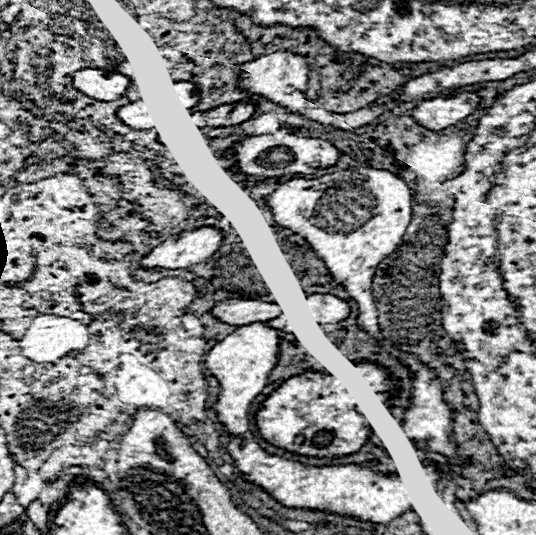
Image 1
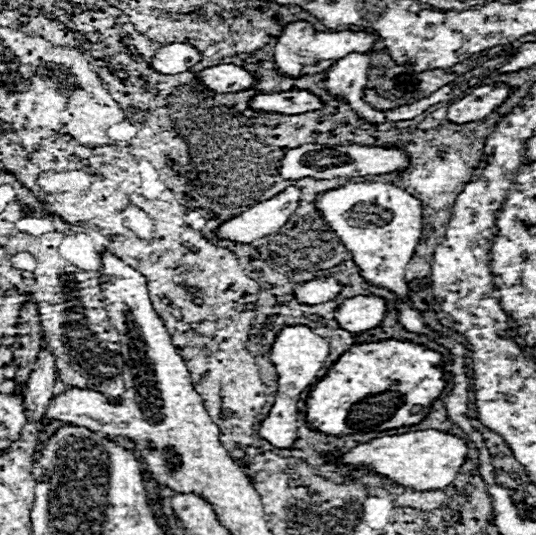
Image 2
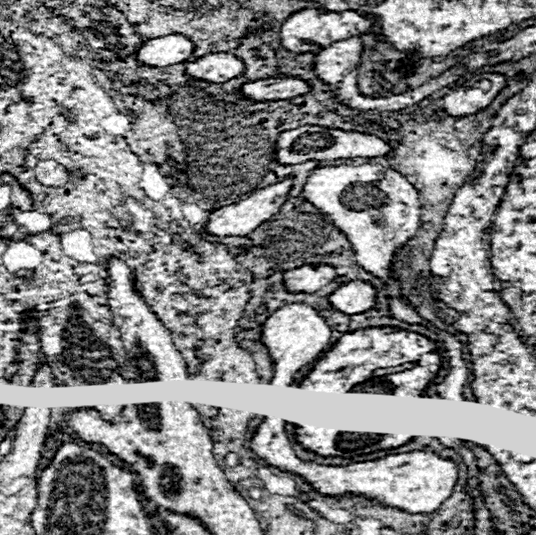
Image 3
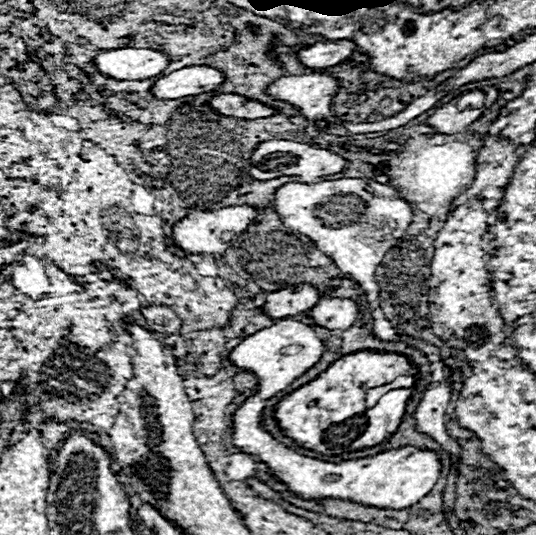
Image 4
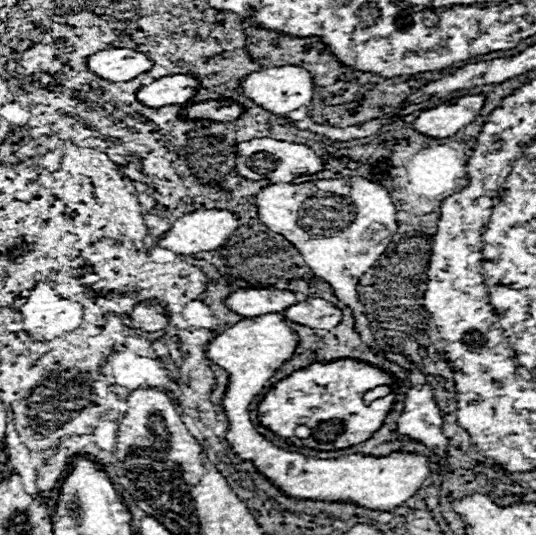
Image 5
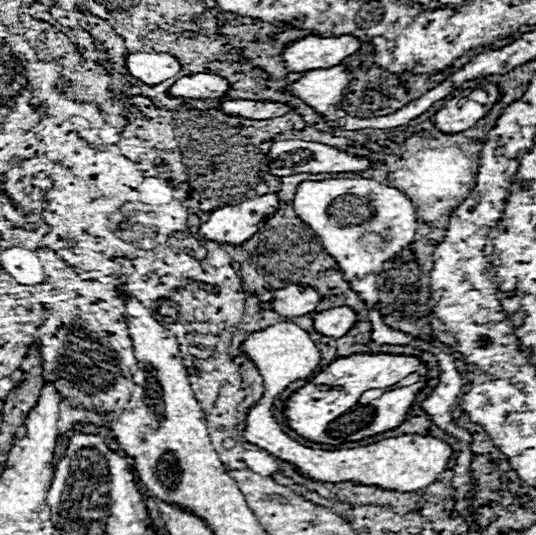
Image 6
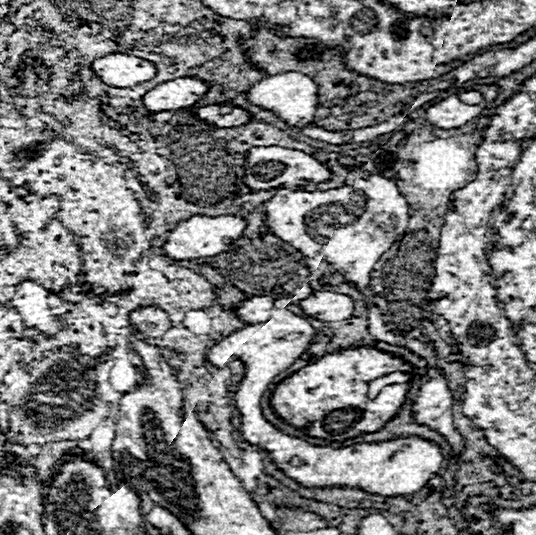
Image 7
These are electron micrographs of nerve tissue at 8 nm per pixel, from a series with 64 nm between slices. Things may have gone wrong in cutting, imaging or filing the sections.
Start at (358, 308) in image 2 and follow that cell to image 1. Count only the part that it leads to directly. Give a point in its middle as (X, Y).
(322, 310)

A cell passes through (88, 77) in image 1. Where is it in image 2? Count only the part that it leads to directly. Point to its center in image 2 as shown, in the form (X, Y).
(173, 58)

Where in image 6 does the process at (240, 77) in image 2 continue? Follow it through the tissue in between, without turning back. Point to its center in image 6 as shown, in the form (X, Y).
(204, 85)

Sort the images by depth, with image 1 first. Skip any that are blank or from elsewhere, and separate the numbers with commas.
1, 5, 7, 4, 6, 3, 2

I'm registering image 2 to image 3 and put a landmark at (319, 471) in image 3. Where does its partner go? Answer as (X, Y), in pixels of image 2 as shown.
(321, 454)

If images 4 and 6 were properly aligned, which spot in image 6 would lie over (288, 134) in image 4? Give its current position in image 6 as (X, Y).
(291, 133)

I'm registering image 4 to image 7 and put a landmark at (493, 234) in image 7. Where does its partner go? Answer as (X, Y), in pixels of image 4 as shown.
(491, 239)

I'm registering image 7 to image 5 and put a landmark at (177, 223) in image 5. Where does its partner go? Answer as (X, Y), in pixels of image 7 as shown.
(172, 231)

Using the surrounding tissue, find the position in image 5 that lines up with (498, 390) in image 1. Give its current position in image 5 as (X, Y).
(477, 395)

